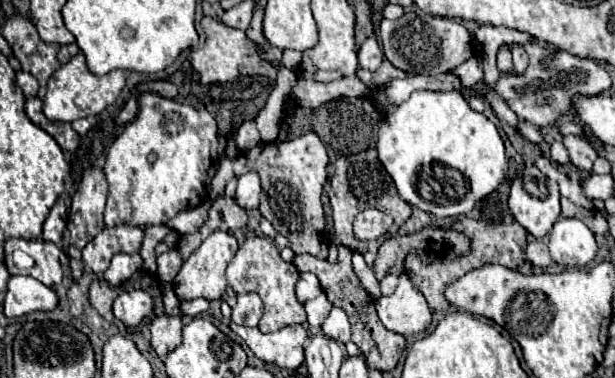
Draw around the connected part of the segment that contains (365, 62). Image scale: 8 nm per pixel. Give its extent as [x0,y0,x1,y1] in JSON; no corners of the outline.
[358,35,384,71]

